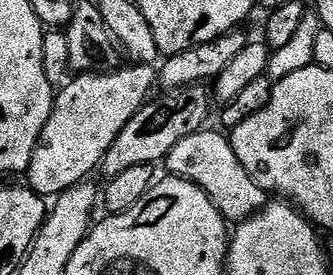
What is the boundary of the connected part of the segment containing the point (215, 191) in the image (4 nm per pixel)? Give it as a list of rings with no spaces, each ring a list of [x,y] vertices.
[[[212,128],[198,130],[196,134],[186,134],[169,152],[165,159],[166,173],[187,182],[197,184],[228,223],[238,224],[247,218],[252,218],[268,205],[269,195],[266,190],[257,185],[245,172],[241,160],[237,160],[237,152],[233,152],[230,137],[226,133],[218,134]]]

